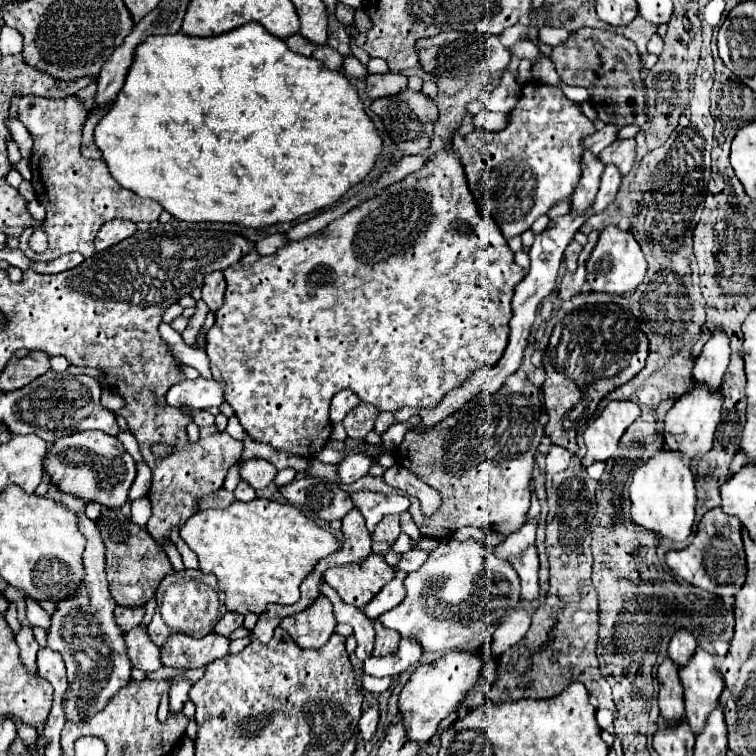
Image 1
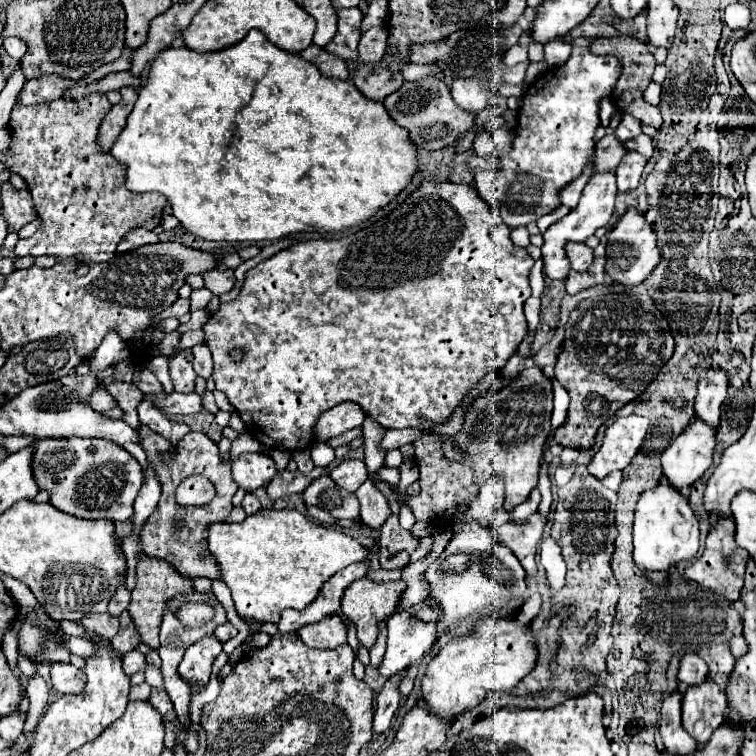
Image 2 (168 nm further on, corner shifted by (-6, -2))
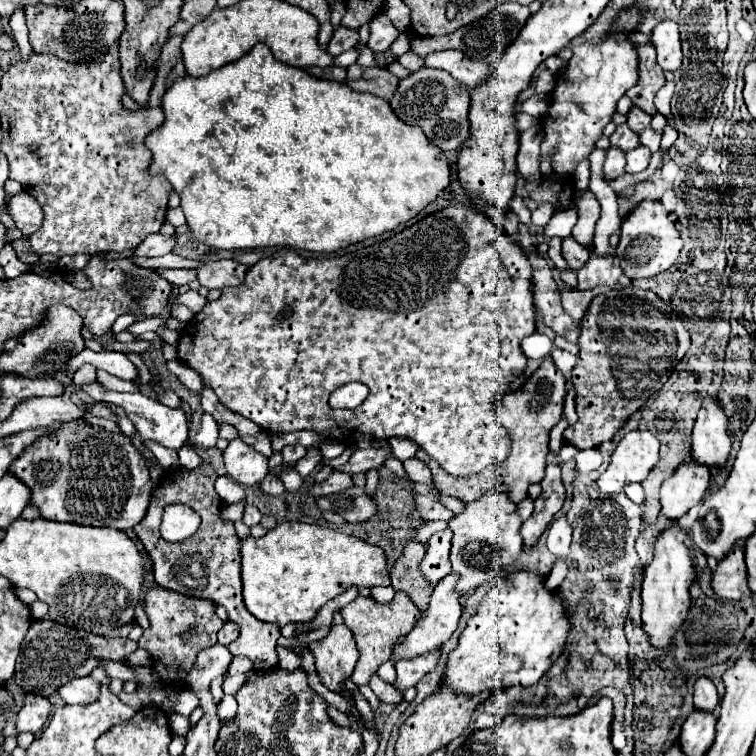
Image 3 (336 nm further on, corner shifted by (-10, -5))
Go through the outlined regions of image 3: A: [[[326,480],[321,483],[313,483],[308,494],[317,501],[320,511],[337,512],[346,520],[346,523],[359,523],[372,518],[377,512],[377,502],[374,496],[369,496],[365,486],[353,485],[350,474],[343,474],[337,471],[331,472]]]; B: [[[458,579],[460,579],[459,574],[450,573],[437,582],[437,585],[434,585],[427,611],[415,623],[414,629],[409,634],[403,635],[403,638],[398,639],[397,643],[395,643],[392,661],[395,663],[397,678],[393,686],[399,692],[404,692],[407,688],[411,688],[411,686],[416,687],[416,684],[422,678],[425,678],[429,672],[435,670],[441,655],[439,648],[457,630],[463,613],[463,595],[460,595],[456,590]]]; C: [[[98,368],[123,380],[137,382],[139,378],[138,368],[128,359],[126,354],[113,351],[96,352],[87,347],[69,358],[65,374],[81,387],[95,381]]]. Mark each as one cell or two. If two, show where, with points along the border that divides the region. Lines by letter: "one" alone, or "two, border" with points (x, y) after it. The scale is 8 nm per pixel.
A: two, border (353, 485), (334, 493), (316, 500)
B: two, border (438, 649), (435, 648), (419, 656), (406, 657), (394, 662)
C: two, border (97, 368), (91, 363), (84, 363), (73, 374), (72, 378)

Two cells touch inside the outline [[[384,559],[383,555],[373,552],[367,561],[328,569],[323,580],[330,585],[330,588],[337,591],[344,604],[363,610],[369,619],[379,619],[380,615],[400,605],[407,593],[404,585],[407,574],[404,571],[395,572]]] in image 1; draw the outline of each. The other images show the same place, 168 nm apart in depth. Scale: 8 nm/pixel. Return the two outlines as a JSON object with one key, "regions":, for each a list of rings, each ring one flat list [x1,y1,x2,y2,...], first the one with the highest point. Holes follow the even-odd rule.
{"regions":[[[373,552,367,561,328,569,323,580,337,591,344,604,363,610,395,576,394,568,384,559]],[[396,571,392,581,389,581,384,585,383,589,374,596,374,599,369,602,368,605,363,609,363,613,369,619,379,619,380,615,391,611,397,605,400,605,401,601,404,601,406,598,406,586,404,581,407,577,407,574,404,571]]]}

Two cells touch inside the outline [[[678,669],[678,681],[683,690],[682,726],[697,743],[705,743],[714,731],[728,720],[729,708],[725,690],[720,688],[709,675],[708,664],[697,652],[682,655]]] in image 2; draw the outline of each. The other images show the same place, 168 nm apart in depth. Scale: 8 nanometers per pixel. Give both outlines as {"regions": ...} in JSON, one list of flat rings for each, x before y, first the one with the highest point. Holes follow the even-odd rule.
{"regions":[[[689,652,682,655,678,669,678,681,680,689,698,686,709,674,708,664,697,652]],[[709,674,698,686,683,690,682,726,697,743,705,743,728,720,725,690]]]}

